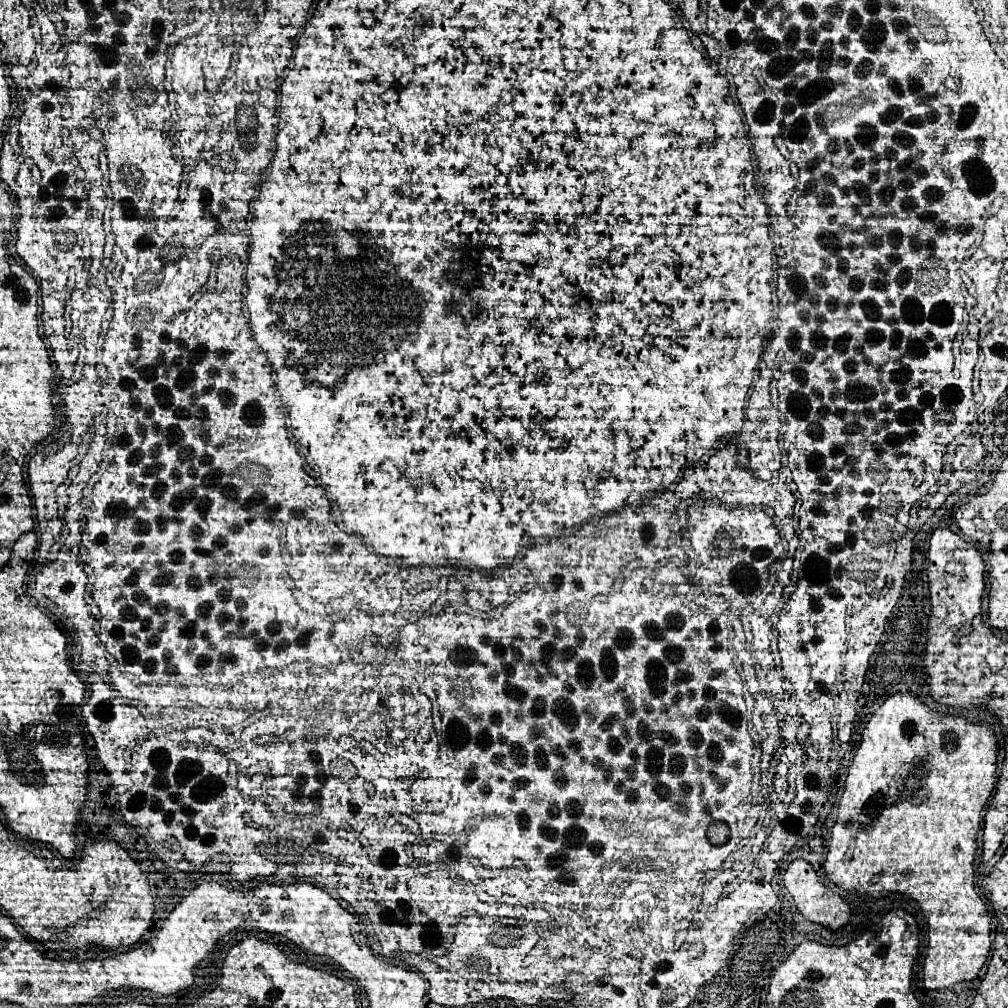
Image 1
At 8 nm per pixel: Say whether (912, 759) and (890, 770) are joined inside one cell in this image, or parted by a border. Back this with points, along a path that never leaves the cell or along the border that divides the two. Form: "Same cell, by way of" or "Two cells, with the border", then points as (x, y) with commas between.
Same cell, by way of (905, 759)

